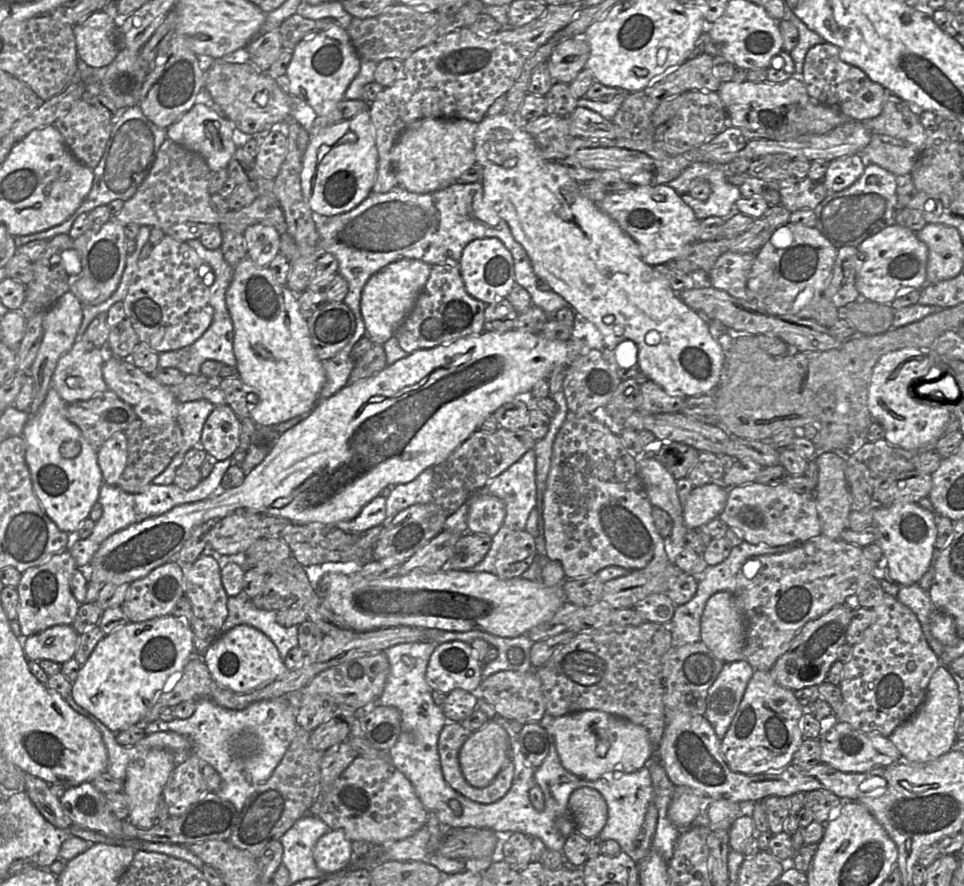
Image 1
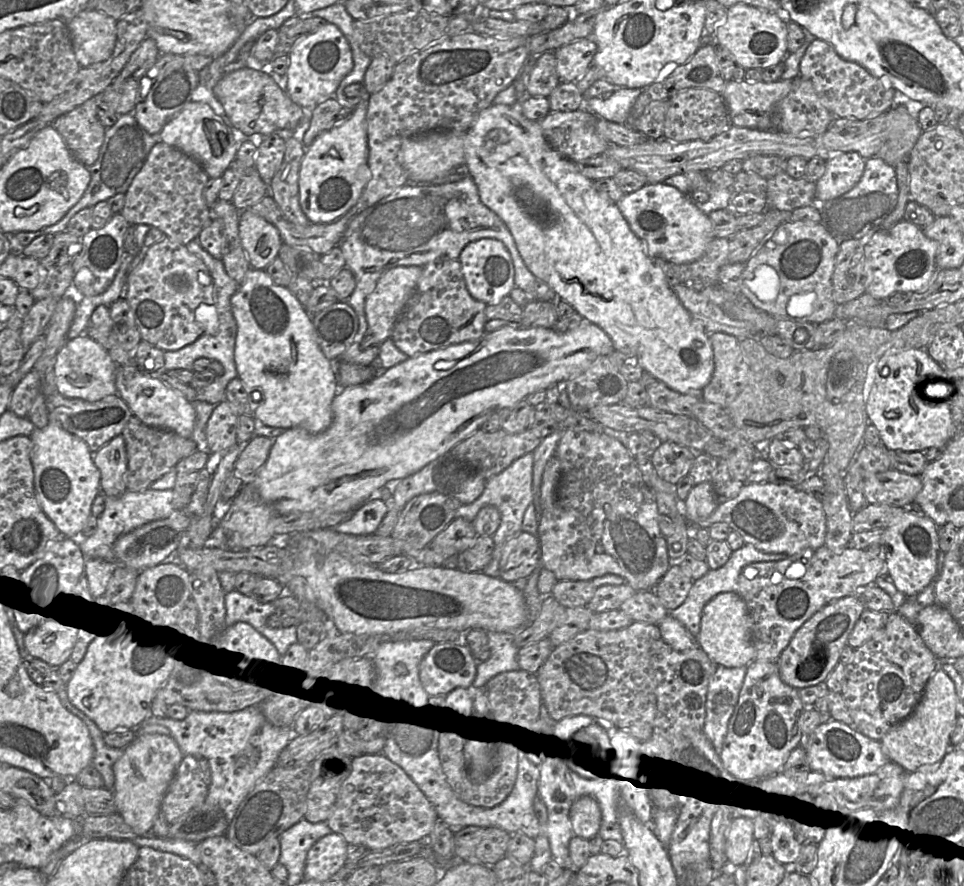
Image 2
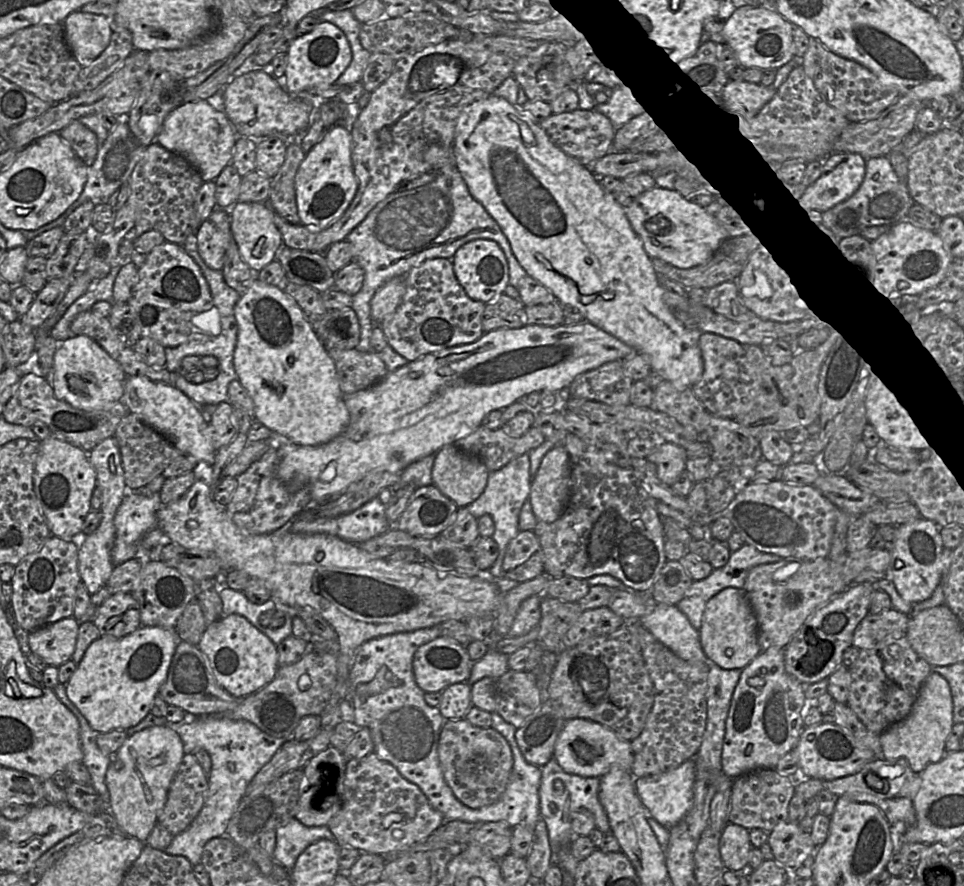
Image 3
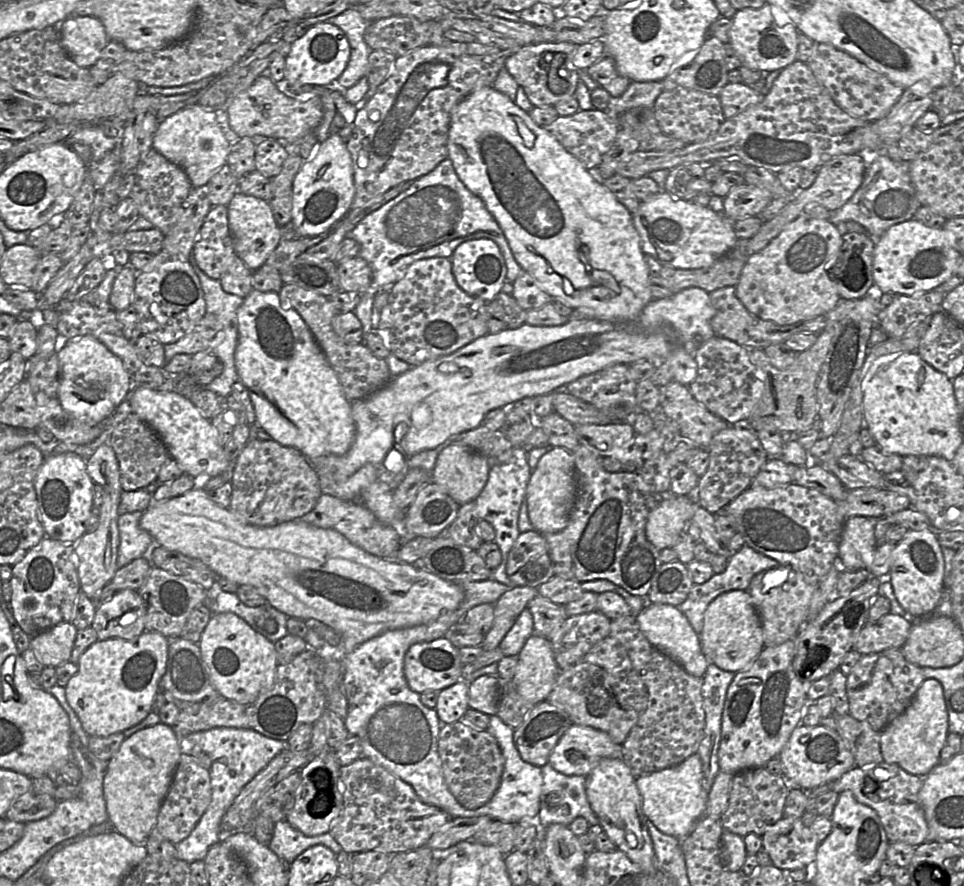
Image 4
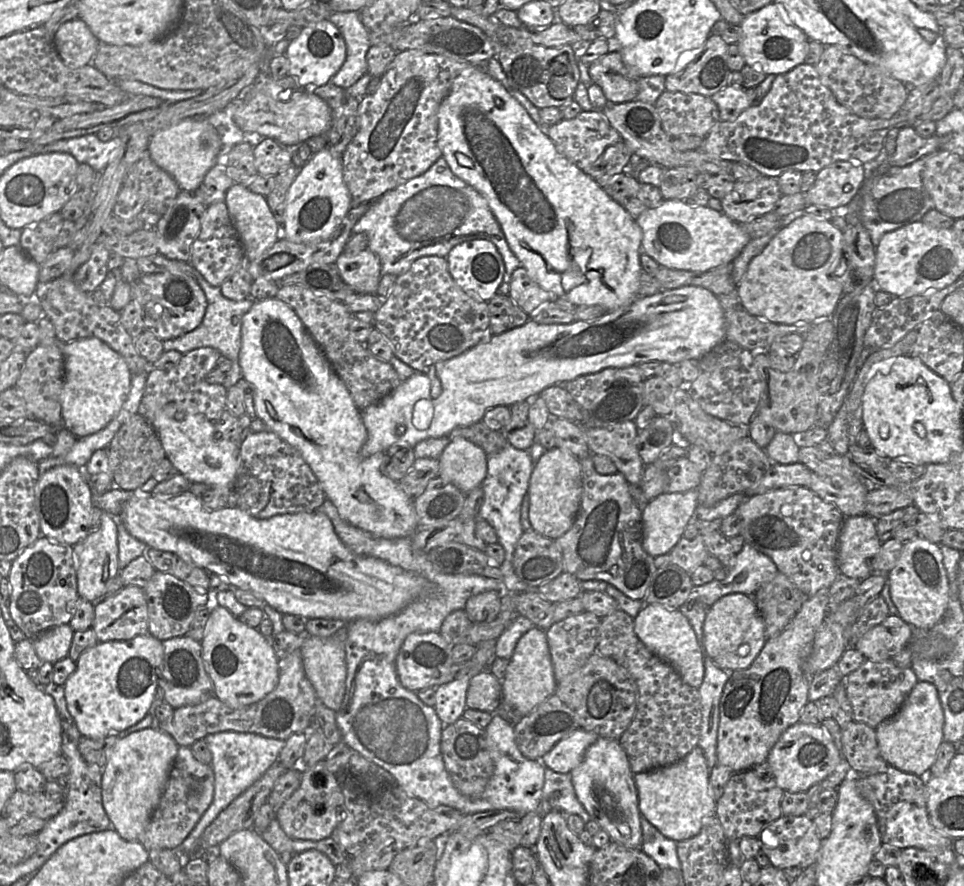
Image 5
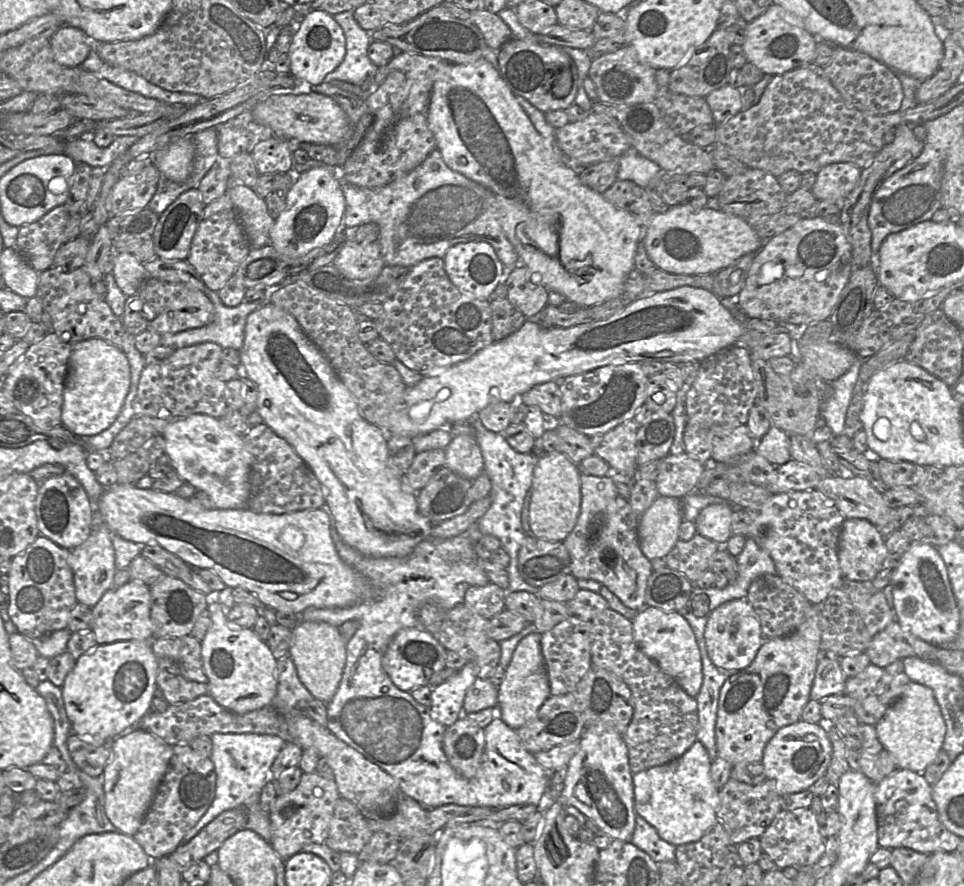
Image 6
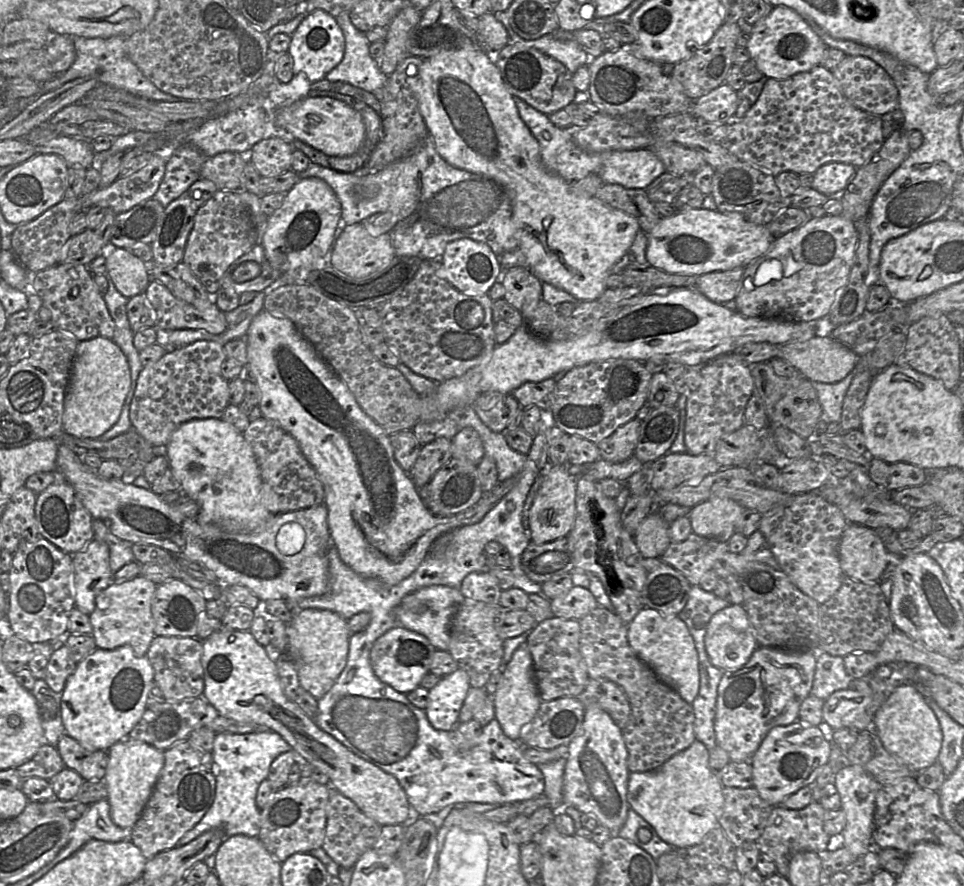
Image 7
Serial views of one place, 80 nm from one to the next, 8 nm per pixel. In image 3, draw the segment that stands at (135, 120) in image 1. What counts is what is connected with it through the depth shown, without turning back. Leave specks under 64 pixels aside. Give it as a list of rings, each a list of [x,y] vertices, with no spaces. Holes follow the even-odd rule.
[[[121,114],[115,117],[117,118],[116,127],[109,131],[108,137],[100,146],[93,164],[87,166],[87,181],[78,199],[56,220],[36,230],[19,230],[22,231],[22,234],[27,240],[30,241],[32,238],[55,227],[62,227],[69,214],[86,201],[91,201],[94,205],[101,203],[108,204],[110,196],[122,184],[128,181],[134,167],[142,158],[147,147],[141,145],[130,131],[128,125],[128,114]]]

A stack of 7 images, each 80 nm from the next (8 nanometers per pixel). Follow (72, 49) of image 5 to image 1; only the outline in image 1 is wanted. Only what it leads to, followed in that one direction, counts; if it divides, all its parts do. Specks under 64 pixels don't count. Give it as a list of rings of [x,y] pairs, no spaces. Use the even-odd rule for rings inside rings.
[[[102,10],[73,26],[78,57],[88,66],[107,67],[119,51],[118,23]]]

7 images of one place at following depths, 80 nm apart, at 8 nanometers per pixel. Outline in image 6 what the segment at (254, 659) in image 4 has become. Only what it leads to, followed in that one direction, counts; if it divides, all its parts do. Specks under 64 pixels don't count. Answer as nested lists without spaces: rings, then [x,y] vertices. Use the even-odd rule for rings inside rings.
[[[215,599],[207,606],[212,624],[201,641],[208,694],[223,708],[244,714],[268,706],[277,692],[277,659],[251,628],[230,624],[227,610]]]

